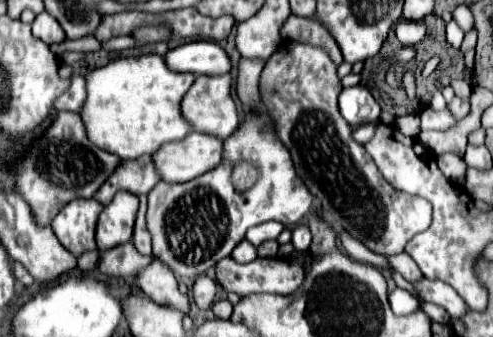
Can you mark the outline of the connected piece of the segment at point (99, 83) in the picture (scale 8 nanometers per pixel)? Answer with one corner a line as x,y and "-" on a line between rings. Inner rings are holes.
143,54
119,58
85,76
87,98
81,108
87,138
105,152
121,160
133,160
151,154
169,140
181,140
191,132
191,126
181,116
181,100
193,84
193,74
179,74
165,66
163,56

